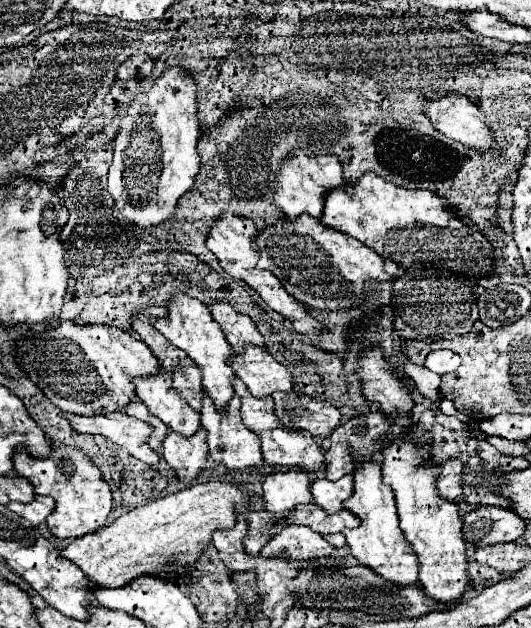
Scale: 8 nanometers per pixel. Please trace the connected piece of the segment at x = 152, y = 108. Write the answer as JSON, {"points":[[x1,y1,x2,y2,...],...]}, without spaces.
{"points":[[168,68,152,88,142,88,136,100,128,106,122,118,120,136,114,140,114,164,108,172,108,192,114,198,116,208,122,216,136,228,162,226,166,220,174,218,178,200,192,190,196,174,200,170,200,156,196,144,200,138,198,118,196,118,196,84,182,68]]}

